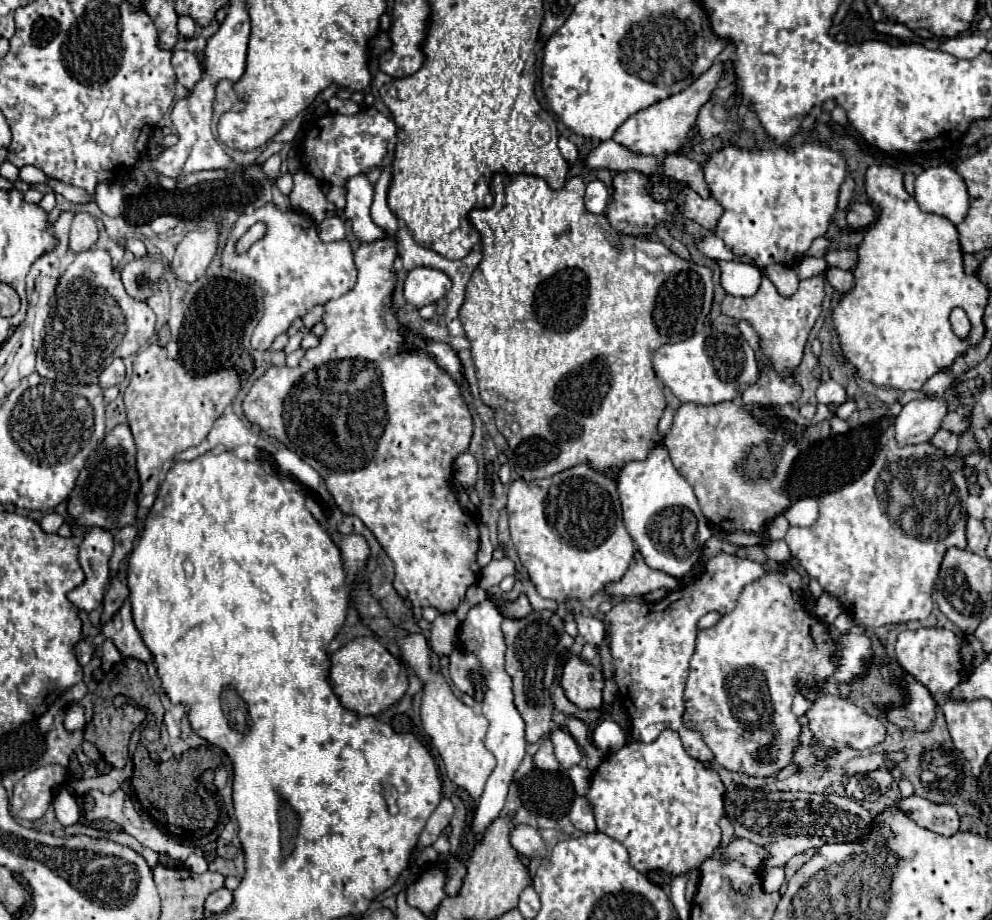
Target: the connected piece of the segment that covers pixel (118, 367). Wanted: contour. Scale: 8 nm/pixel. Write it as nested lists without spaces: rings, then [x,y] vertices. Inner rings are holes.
[[[115,359],[101,375],[99,375],[99,385],[111,387],[111,385],[121,385],[125,381],[125,363],[123,359]]]

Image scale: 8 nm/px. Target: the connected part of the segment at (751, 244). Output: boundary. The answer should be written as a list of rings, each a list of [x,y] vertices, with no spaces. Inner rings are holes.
[[[805,143],[797,149],[775,149],[747,153],[739,147],[725,147],[717,151],[705,165],[705,179],[709,181],[711,195],[723,207],[723,215],[715,229],[717,237],[733,249],[735,255],[749,255],[757,267],[771,263],[785,263],[793,267],[809,249],[813,239],[825,235],[833,213],[837,211],[839,187],[847,177],[847,161],[839,151],[823,145]]]

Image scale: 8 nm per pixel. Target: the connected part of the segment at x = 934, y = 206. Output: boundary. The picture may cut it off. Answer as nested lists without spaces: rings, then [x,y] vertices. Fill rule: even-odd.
[[[951,165],[929,167],[917,175],[915,201],[921,211],[947,217],[953,225],[959,225],[969,209],[967,185]]]

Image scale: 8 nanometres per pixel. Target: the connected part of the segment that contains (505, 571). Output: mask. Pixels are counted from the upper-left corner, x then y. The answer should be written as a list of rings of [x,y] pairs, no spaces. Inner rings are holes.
[[[503,557],[501,561],[491,561],[489,565],[481,569],[481,577],[479,577],[479,585],[484,590],[491,588],[492,586],[499,585],[499,581],[507,575],[513,575],[515,573],[515,561],[511,557]]]

